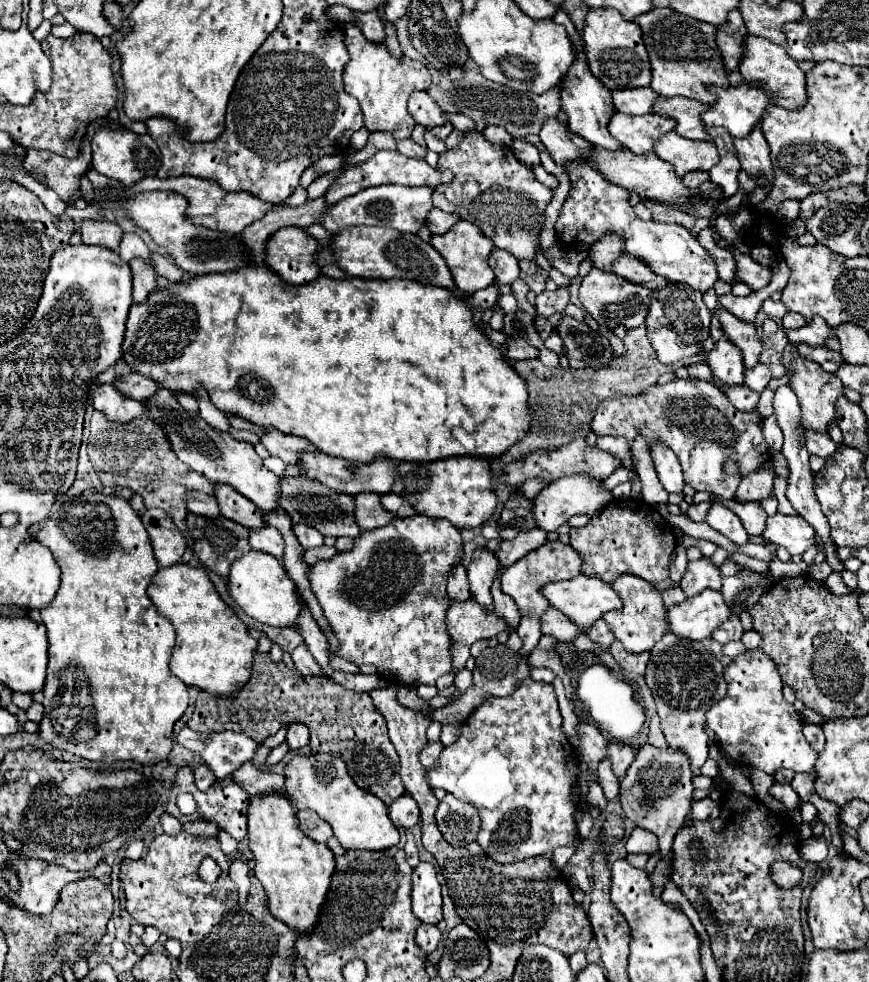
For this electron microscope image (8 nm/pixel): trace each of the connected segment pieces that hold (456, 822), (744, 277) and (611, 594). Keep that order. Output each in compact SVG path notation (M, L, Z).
M446 794L446 798L438 804L436 824L448 844L466 846L476 840L480 830L480 816L472 804Z
M726 246L726 248L732 250L732 254L736 258L736 280L738 282L744 282L744 284L752 286L754 290L760 290L760 288L770 284L770 278L772 278L772 270L770 268L764 268L758 262L754 262L750 258L750 254L738 252L732 246Z
M576 576L576 578L570 578L570 580L560 580L560 582L552 582L548 586L542 588L542 594L544 598L550 602L552 608L560 610L564 616L568 616L574 624L578 624L580 628L588 628L592 626L598 618L602 618L606 612L610 610L618 610L618 606L622 604L622 600L618 598L618 594L612 590L610 584L602 582L600 578L596 576Z

